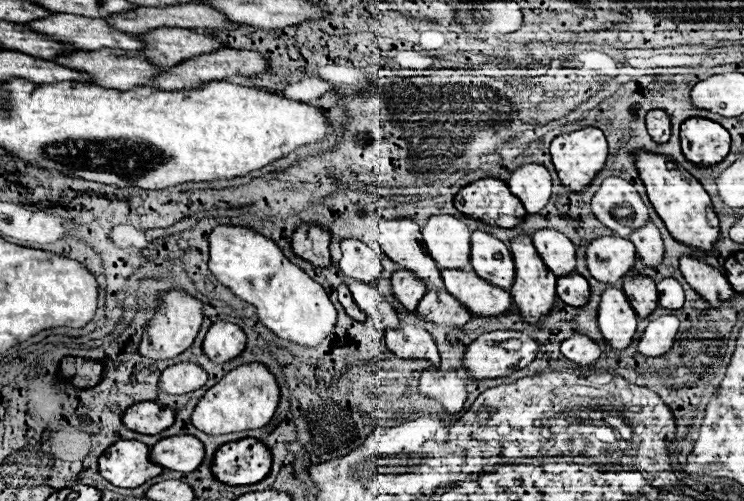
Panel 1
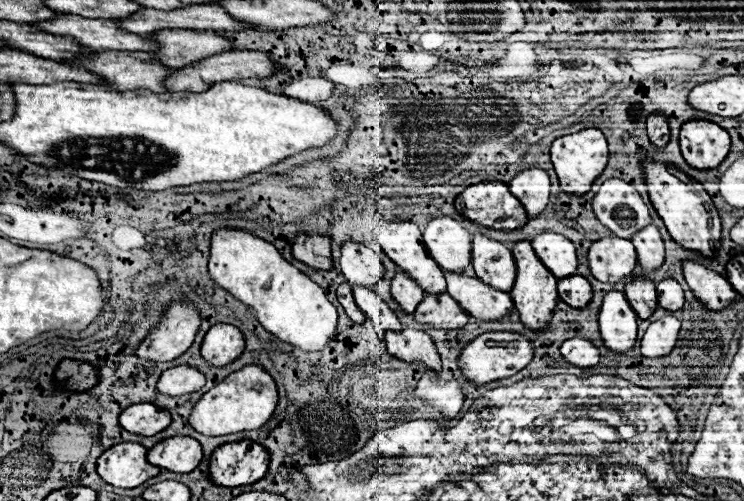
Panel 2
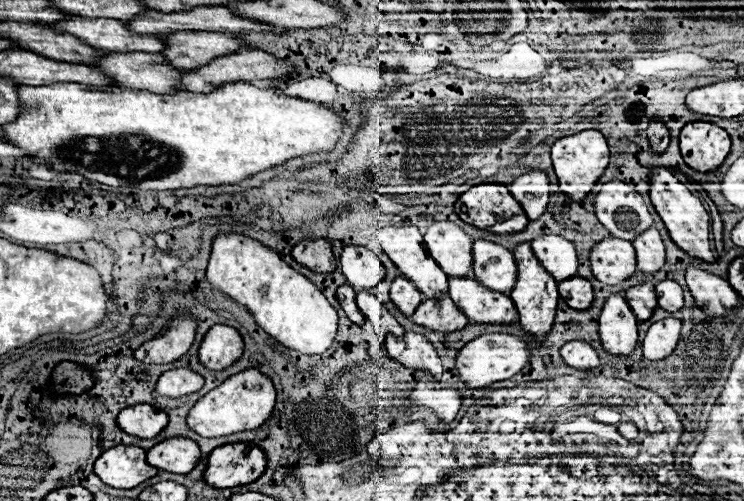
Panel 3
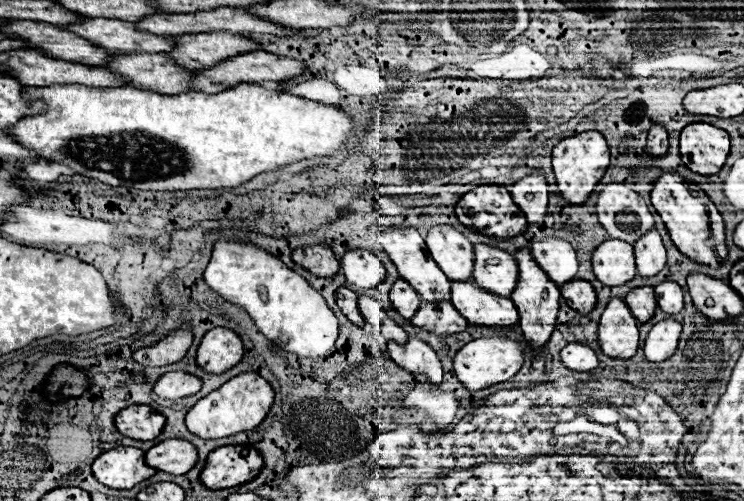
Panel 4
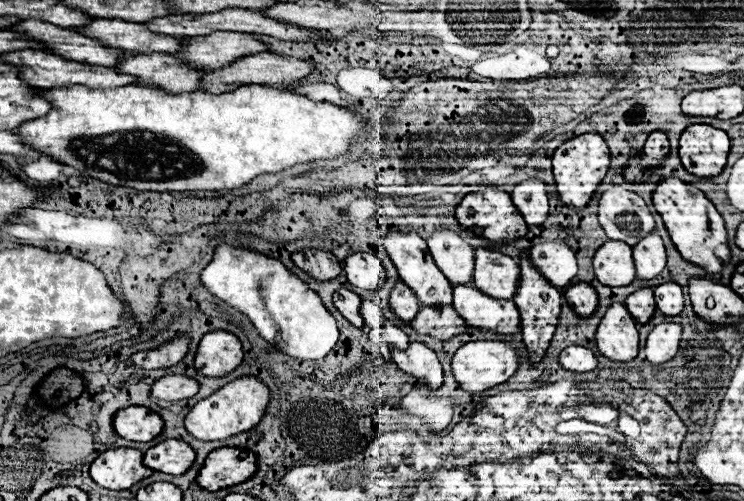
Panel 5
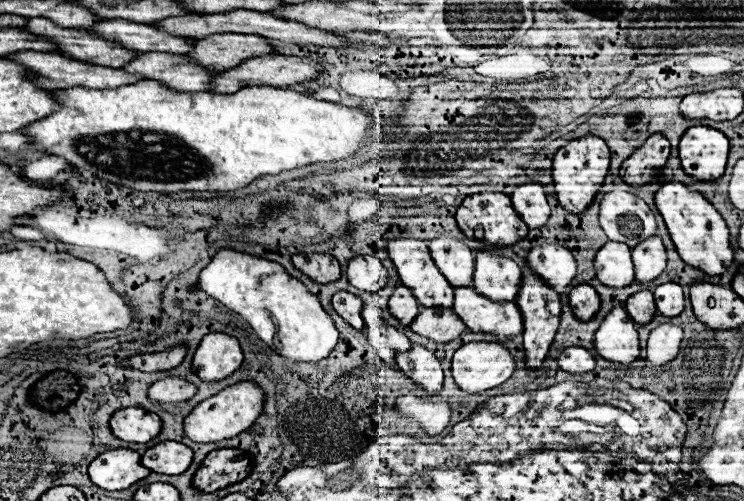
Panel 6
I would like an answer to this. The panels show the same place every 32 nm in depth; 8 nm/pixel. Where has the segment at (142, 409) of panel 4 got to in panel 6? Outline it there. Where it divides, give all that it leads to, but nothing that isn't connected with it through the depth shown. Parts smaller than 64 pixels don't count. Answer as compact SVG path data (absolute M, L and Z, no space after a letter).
M124 408L110 420L114 436L126 442L148 442L158 436L162 420L144 408Z

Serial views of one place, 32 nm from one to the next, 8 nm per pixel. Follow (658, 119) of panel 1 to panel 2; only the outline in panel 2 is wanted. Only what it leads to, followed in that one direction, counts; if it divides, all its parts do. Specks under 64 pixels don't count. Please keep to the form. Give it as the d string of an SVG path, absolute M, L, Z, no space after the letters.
M656 112L656 114L648 116L646 124L648 124L648 136L650 136L650 140L652 140L658 148L666 146L668 140L670 140L670 128L668 128L666 116Z

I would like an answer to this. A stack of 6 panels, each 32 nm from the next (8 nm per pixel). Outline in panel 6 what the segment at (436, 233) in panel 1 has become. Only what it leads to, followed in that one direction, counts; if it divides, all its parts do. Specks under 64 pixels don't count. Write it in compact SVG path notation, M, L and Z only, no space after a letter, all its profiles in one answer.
M440 234L428 242L428 248L436 266L454 288L456 284L472 284L474 254L462 240L452 234Z

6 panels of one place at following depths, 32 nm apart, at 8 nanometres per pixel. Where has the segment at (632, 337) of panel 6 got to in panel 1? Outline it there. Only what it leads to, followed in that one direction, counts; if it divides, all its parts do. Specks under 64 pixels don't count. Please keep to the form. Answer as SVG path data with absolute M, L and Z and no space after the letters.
M610 286L602 292L598 306L598 322L606 342L612 348L622 350L630 346L636 332L636 320L638 316L622 290Z

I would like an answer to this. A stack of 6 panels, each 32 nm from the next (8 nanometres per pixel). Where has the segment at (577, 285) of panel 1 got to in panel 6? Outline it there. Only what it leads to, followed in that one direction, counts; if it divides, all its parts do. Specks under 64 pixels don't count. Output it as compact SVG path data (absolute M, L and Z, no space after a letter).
M578 284L570 290L568 294L568 302L572 312L580 318L580 320L590 320L598 308L600 308L600 298L596 296L596 290L588 284Z

